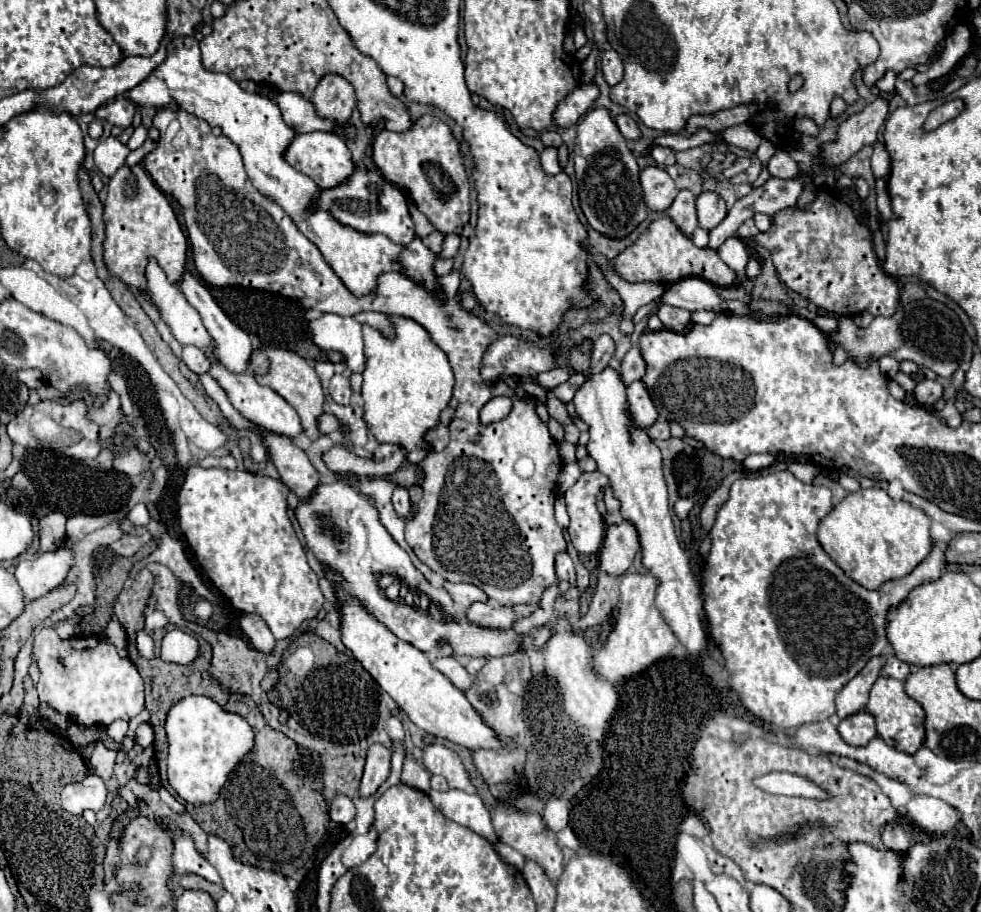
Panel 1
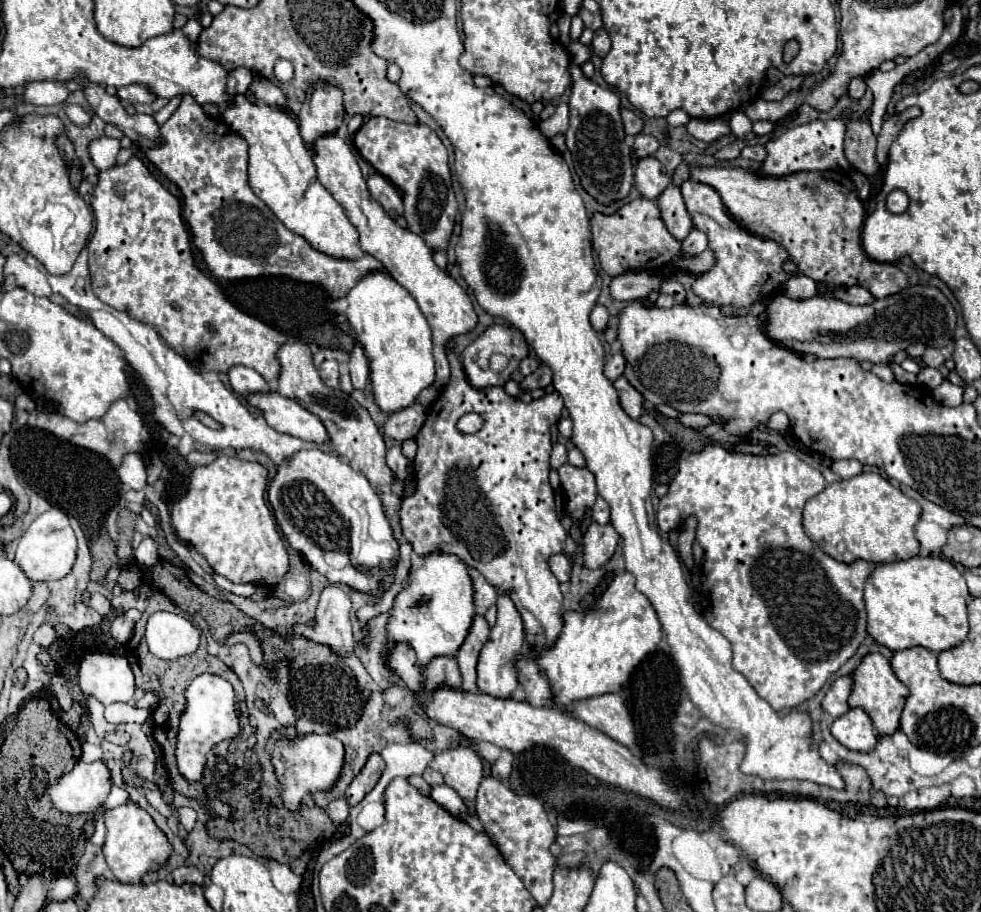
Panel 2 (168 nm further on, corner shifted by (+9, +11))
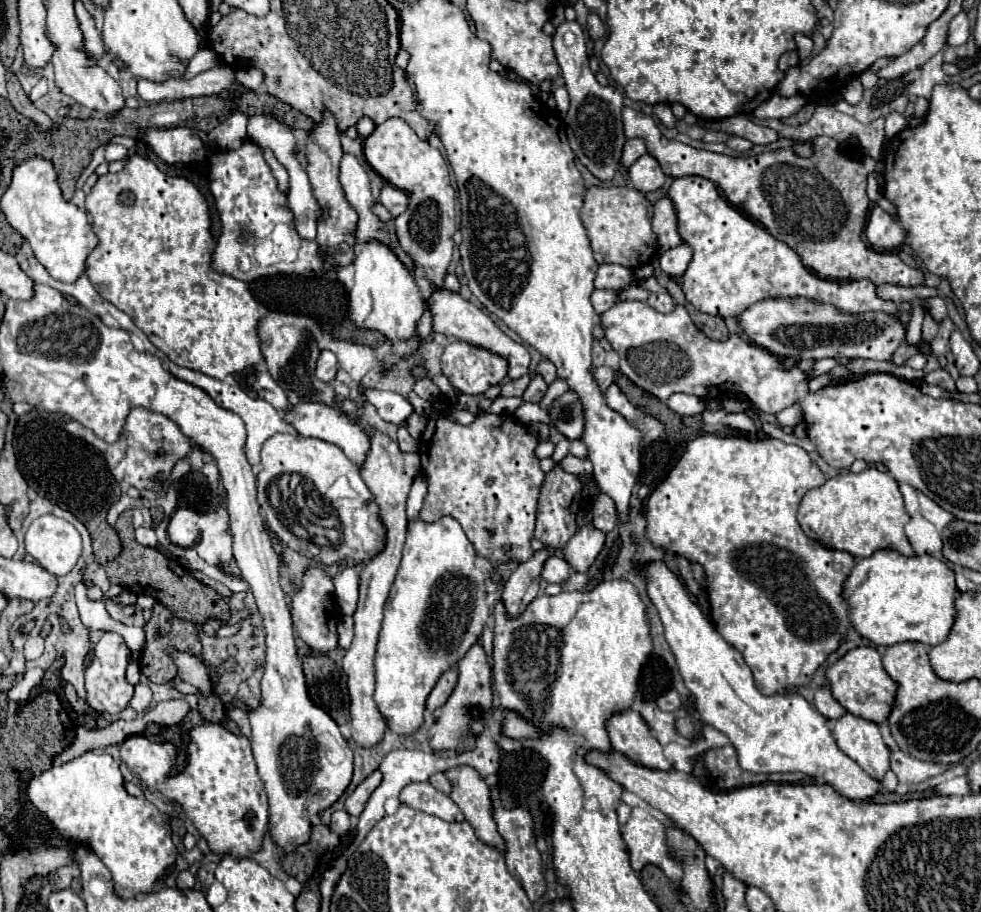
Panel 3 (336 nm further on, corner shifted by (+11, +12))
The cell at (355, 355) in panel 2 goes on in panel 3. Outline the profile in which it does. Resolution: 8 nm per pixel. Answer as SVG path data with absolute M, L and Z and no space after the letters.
M368 389L366 391L368 401L376 407L378 415L394 425L402 425L406 423L406 419L414 413L414 407L408 403L408 399L404 399L400 393L394 393L394 397L390 397L390 393L384 391L374 391Z

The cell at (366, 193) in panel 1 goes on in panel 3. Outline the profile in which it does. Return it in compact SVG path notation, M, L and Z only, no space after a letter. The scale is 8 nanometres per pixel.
M384 185L380 193L380 203L392 213L392 217L398 217L408 207L408 195L402 189L396 189L394 185Z

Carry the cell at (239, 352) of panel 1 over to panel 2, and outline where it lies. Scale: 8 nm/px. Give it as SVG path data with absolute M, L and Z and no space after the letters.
M232 366L228 370L228 378L230 378L230 386L238 396L244 396L246 392L268 390L268 382L258 372L252 372L250 368L244 368L244 366Z

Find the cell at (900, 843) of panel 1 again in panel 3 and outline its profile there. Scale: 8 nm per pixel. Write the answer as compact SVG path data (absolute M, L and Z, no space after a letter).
M846 713L834 725L834 739L868 775L874 775L876 779L884 777L890 767L890 749L874 721Z

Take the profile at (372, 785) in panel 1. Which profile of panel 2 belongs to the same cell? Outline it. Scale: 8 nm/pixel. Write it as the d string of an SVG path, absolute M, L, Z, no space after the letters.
M372 752L368 756L368 762L364 764L364 768L360 770L360 774L352 780L352 784L346 790L346 800L348 800L350 806L358 804L376 786L382 770L384 770L382 756L378 752Z

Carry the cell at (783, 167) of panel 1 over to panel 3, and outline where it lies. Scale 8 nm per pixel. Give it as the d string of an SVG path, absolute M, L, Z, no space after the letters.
M730 137L728 141L726 141L726 145L730 147L730 149L734 149L736 153L744 153L744 151L748 151L750 147L752 147L752 143L748 141L748 139L744 139L744 137Z

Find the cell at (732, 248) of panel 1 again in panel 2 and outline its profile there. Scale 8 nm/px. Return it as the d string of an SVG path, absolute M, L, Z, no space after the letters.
M686 180L682 186L682 196L686 202L686 208L692 216L692 224L708 234L708 248L716 254L716 264L706 272L700 274L692 286L694 294L698 294L704 302L714 306L750 306L754 304L762 294L774 296L782 292L782 282L790 278L786 272L782 272L782 262L788 258L788 254L772 240L764 240L760 236L752 236L750 232L744 232L728 214L724 208L720 194L708 186L694 180Z

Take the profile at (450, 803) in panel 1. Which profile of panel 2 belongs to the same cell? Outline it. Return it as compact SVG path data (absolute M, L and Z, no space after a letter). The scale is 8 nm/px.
M438 784L430 790L430 798L440 804L442 808L446 808L450 814L456 814L456 816L466 816L466 814L472 814L468 804L464 802L464 798L454 790L450 788L448 784Z

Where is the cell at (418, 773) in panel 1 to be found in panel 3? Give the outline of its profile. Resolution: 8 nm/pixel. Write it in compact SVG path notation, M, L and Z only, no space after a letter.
M412 783L402 789L400 803L436 815L444 821L462 821L462 811L458 805L438 789L434 789L430 783Z

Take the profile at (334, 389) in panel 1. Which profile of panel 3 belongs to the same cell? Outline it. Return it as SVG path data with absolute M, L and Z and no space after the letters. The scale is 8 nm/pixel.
M322 351L318 357L318 365L316 365L316 377L330 383L336 377L336 371L338 371L336 355L332 351Z

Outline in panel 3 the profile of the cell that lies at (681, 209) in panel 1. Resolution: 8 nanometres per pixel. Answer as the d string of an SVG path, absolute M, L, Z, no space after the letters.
M662 197L654 205L652 217L652 231L656 237L656 245L660 251L668 251L682 243L678 229L676 229L676 209L668 197Z

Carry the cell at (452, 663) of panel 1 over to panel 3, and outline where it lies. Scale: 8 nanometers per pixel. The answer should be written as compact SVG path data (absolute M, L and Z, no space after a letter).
M456 669L446 671L446 673L444 673L444 675L438 679L436 687L432 689L432 693L430 693L430 697L428 697L426 707L428 707L430 711L434 711L434 709L442 707L442 705L446 703L446 699L450 697L450 693L454 691L456 681L458 681L458 671L456 671Z

